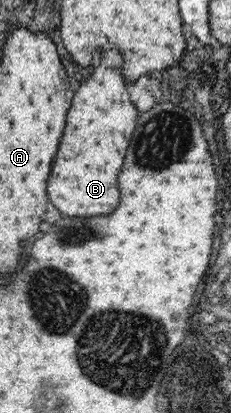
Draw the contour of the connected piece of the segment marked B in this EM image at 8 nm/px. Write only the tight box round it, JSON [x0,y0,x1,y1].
[48,48,140,214]

